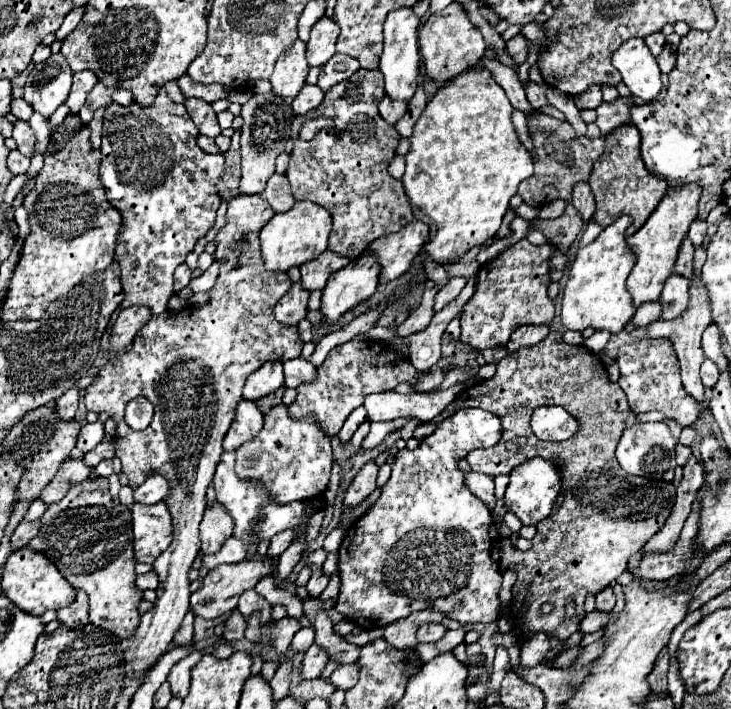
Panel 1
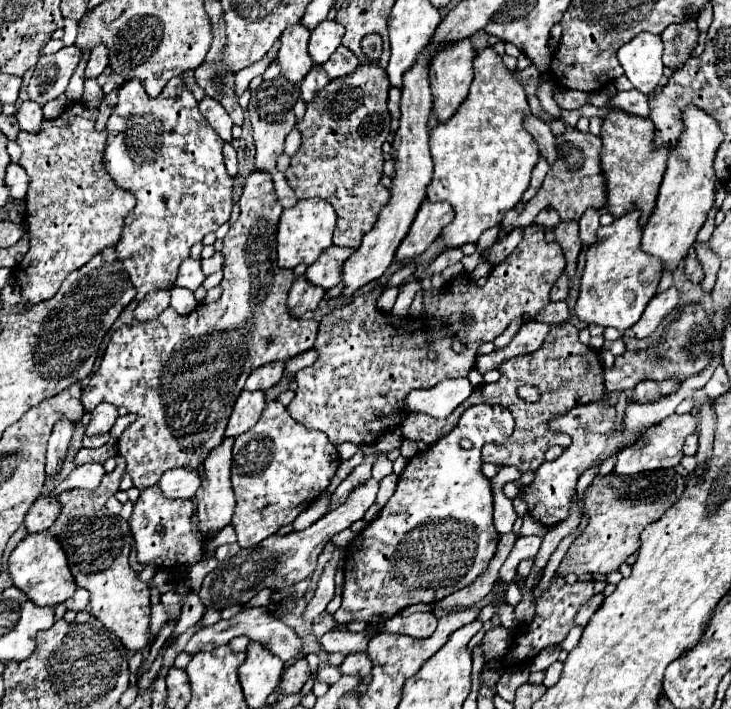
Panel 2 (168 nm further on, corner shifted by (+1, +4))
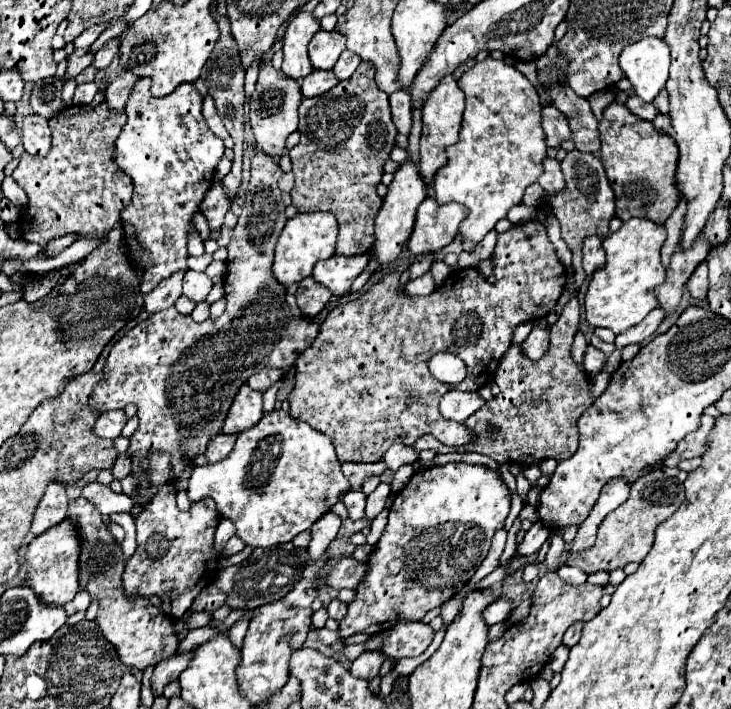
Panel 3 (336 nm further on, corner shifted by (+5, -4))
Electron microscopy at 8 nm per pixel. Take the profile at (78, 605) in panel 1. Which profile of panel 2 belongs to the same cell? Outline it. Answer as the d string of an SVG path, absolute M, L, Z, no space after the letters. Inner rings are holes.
M78 587L76 589L76 593L74 593L74 597L70 597L64 605L66 605L66 609L68 611L74 611L74 613L78 613L78 611L84 611L86 609L86 605L88 605L88 591L86 589L82 589L82 587Z

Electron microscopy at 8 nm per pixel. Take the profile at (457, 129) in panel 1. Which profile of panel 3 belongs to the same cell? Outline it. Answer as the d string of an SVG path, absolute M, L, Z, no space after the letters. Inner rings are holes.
M486 57L468 69L460 81L460 89L466 95L466 111L462 117L460 141L448 147L448 163L434 177L434 191L438 203L456 201L470 209L470 215L460 225L460 235L474 243L480 243L494 225L506 217L508 209L520 205L528 185L536 183L542 173L542 161L546 157L546 141L542 129L542 103L536 87L512 65Z

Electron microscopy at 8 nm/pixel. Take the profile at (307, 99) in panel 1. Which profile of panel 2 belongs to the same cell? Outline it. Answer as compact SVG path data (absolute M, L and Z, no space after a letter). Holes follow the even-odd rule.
M314 65L312 69L310 69L310 73L302 79L302 83L300 83L300 91L302 91L302 99L308 103L308 101L312 101L326 85L328 85L328 77L326 77L326 73L324 73L324 69L320 67L320 65Z

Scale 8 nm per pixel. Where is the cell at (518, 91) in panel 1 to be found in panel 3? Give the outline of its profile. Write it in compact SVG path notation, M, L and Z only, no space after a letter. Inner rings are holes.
M544 159L544 173L540 175L538 183L546 191L546 195L564 191L566 181L564 181L564 175L560 171L560 163L556 159Z

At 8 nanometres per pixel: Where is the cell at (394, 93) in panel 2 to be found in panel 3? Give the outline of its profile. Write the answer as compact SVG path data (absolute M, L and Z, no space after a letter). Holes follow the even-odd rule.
M396 91L390 95L390 107L392 107L392 119L396 123L398 133L408 135L412 127L412 101L408 91Z

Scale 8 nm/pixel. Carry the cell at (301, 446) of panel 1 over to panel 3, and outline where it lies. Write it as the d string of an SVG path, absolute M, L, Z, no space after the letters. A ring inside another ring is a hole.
M282 409L264 415L258 425L240 433L232 453L224 461L194 467L188 481L188 499L200 501L200 497L212 497L220 515L234 521L236 535L250 547L272 547L292 541L298 533L310 529L348 491L350 483L340 471L340 461L330 437L312 429L308 423L294 421Z

